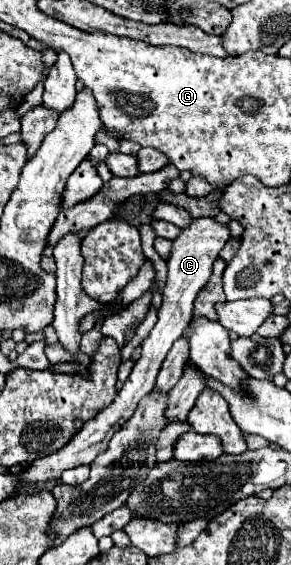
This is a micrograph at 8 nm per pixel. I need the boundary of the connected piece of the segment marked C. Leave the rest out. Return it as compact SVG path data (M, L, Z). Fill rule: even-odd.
M195 218L187 228L181 228L179 236L173 240L173 248L171 248L171 254L169 254L169 260L167 260L169 274L167 274L167 284L163 288L161 308L157 312L157 323L155 328L151 330L151 334L145 338L145 342L141 344L141 356L135 362L127 382L117 392L115 400L107 408L103 408L95 418L87 420L83 424L83 428L71 438L71 442L67 446L63 446L59 452L53 452L49 456L35 460L31 466L25 468L25 474L21 476L21 480L45 482L45 480L51 480L51 478L59 478L63 470L75 468L75 466L81 466L81 464L91 464L91 460L95 460L95 456L99 452L107 450L111 436L119 428L123 428L123 424L133 416L139 400L153 390L155 372L159 372L159 364L163 364L167 352L171 350L171 344L187 328L187 320L191 320L191 316L193 316L195 296L207 284L207 280L211 276L213 262L217 260L219 250L225 246L229 236L231 236L229 228L225 224L219 224L215 218Z

